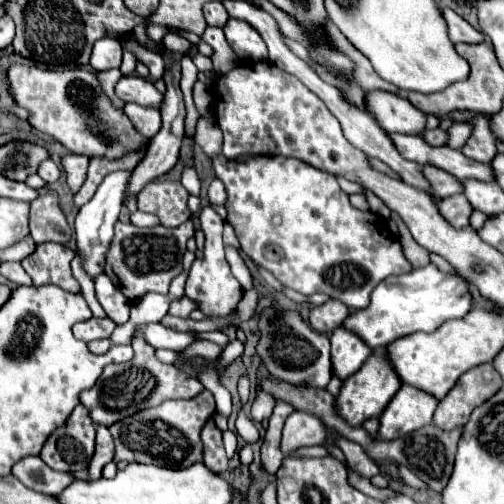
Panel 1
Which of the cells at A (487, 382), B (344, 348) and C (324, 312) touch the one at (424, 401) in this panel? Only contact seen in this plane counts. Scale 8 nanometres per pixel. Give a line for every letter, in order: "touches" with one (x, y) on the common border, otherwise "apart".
A: touches (434, 411)
B: apart
C: apart

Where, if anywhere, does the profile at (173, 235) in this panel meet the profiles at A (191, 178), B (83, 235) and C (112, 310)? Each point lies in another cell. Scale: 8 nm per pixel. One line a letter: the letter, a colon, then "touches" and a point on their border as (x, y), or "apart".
A: apart
B: touches (110, 244)
C: touches (117, 287)

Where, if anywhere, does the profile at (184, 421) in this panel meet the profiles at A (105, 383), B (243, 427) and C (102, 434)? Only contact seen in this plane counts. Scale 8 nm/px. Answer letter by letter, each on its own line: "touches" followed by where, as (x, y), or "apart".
A: touches (155, 406)
B: apart
C: touches (114, 446)

